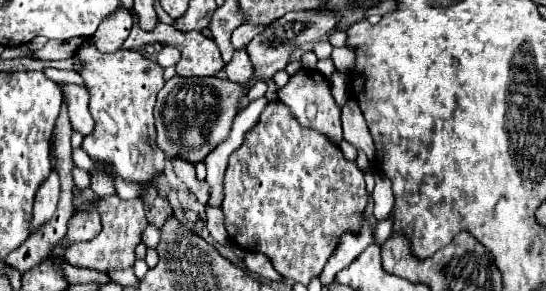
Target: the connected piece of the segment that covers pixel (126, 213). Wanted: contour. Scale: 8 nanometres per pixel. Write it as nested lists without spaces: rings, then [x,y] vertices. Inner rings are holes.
[[[114,195],[114,197],[100,199],[94,207],[98,209],[98,213],[102,217],[100,235],[94,237],[90,243],[78,243],[78,247],[70,247],[70,251],[66,251],[66,261],[70,265],[98,269],[98,271],[132,267],[132,263],[136,261],[134,249],[140,243],[142,231],[148,227],[148,221],[146,221],[146,215],[144,215],[144,207],[142,207],[142,199],[136,197],[136,199],[124,201],[118,195]]]

